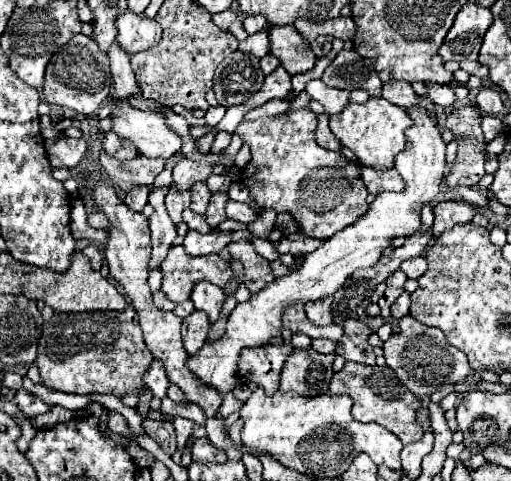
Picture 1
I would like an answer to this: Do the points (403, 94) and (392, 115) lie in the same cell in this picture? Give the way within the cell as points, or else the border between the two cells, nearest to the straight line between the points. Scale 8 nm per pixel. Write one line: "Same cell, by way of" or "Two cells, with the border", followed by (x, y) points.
Two cells, with the border (381, 96), (383, 99), (405, 109), (412, 119), (412, 125), (405, 133), (405, 150), (396, 156), (394, 168)

